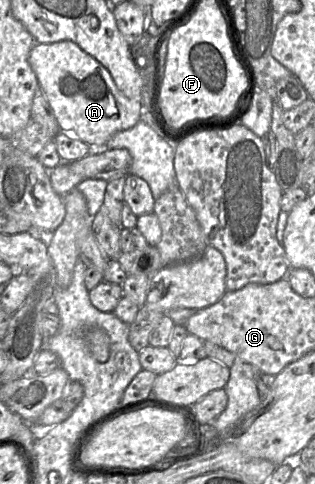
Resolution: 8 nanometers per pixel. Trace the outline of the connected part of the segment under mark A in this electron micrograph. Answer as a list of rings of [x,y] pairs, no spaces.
[[[69,40],[48,44],[35,42],[28,61],[60,130],[89,146],[105,146],[115,133],[128,130],[141,120],[141,102],[126,97],[117,88],[109,71],[76,43]]]

